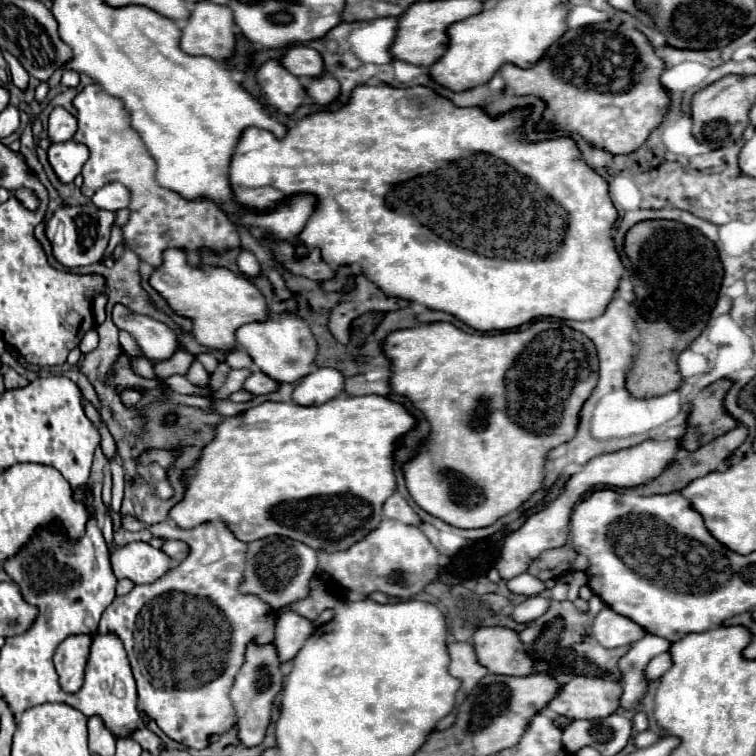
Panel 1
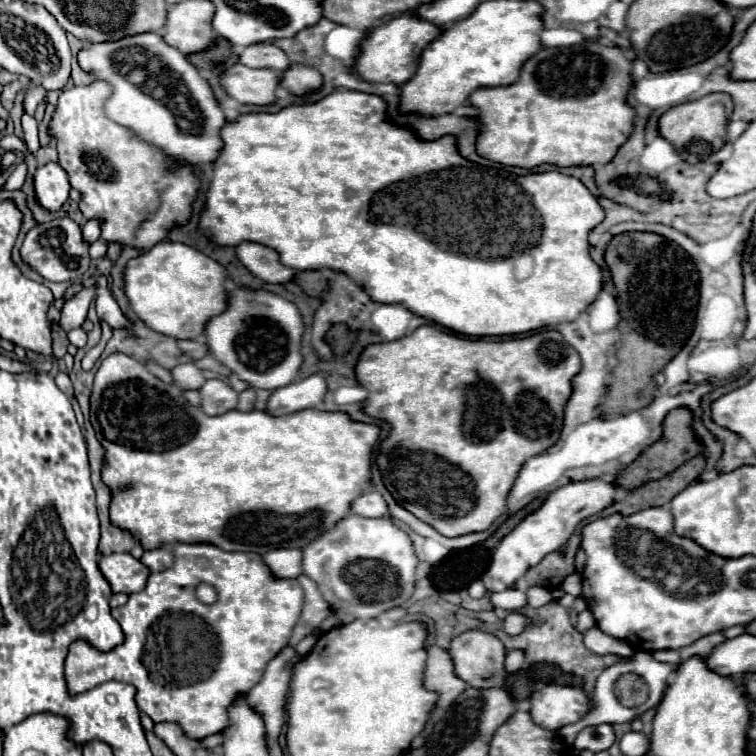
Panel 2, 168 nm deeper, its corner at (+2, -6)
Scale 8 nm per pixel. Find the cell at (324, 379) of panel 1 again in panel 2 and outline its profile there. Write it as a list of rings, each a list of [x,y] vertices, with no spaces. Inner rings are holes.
[[[309,376],[305,380],[297,380],[289,386],[273,390],[267,400],[265,412],[271,416],[283,416],[307,408],[317,408],[323,402],[327,392],[327,384],[323,376]]]

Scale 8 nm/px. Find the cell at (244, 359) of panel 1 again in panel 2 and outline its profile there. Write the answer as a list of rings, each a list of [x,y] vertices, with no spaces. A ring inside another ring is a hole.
[[[177,340],[177,344],[180,350],[192,360],[200,359],[209,353],[207,345],[200,344],[199,340]]]

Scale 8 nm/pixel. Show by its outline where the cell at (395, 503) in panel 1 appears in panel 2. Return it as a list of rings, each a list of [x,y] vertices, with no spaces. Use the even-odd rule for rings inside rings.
[[[367,492],[359,496],[355,504],[351,504],[351,512],[367,518],[381,518],[381,516],[387,516],[387,504],[379,492]]]

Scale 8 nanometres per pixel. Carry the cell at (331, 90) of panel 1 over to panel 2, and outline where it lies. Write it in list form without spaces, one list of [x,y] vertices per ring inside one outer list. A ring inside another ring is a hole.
[[[291,64],[287,70],[283,70],[281,76],[281,86],[297,96],[321,88],[321,82],[323,82],[321,74],[315,68],[305,64]]]

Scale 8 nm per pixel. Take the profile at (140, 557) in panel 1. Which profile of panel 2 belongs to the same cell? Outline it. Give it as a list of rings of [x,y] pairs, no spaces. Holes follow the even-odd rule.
[[[129,552],[101,556],[99,570],[103,572],[103,578],[109,582],[113,592],[125,592],[125,594],[141,592],[149,576],[149,570]]]

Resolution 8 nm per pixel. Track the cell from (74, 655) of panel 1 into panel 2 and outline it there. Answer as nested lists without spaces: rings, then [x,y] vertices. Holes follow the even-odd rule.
[[[169,544],[165,548],[175,556],[175,564],[163,572],[151,574],[143,592],[131,594],[125,606],[113,610],[115,620],[125,632],[123,646],[105,654],[87,642],[73,642],[65,662],[65,676],[69,692],[73,694],[91,690],[107,680],[129,682],[137,688],[135,700],[139,710],[155,724],[175,722],[187,732],[187,736],[203,740],[205,736],[227,728],[229,704],[233,704],[239,694],[249,692],[263,678],[263,670],[269,660],[289,644],[293,626],[301,616],[305,596],[297,580],[275,578],[263,558],[255,552],[225,552],[211,544]],[[199,558],[203,558],[207,566],[201,566],[197,562]],[[201,582],[211,584],[217,590],[215,604],[207,606],[197,600],[195,588]]]

